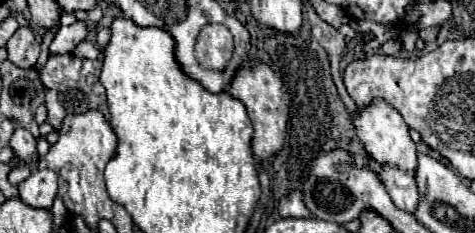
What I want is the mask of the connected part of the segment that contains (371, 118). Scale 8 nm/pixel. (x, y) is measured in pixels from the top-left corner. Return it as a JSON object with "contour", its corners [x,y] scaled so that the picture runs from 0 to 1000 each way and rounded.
{"contour":[[[785,433],[773,468],[760,468],[756,494],[743,511],[743,536],[752,554],[752,579],[760,614],[768,622],[768,648],[794,691],[823,717],[844,717],[848,734],[861,734],[861,751],[874,760],[878,734],[878,657],[874,614],[861,588],[861,545],[844,511],[844,494],[806,433]]]}

